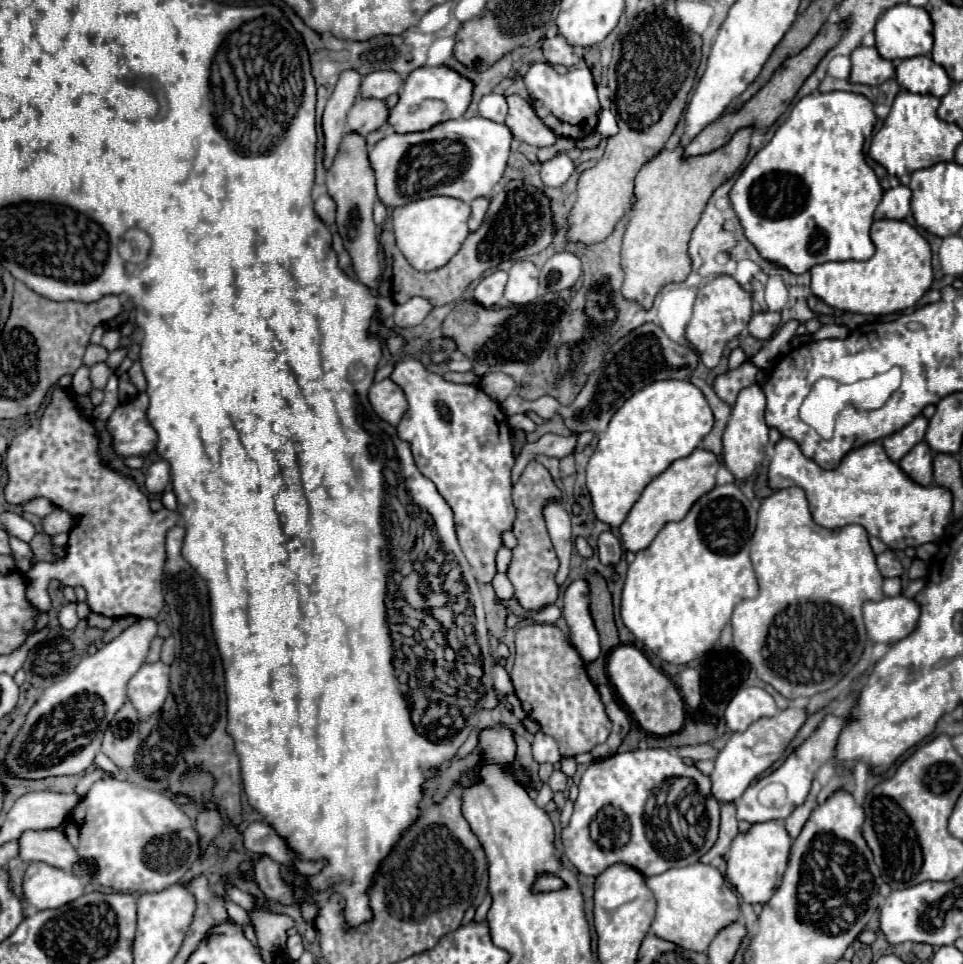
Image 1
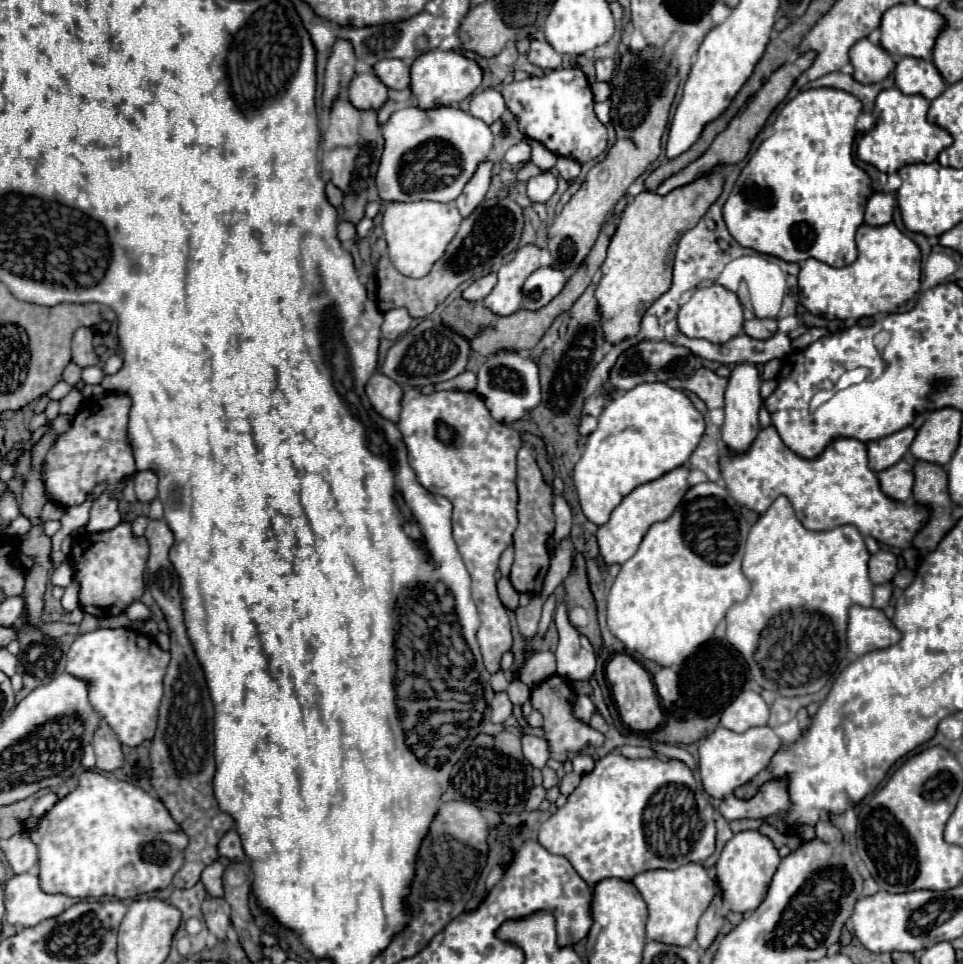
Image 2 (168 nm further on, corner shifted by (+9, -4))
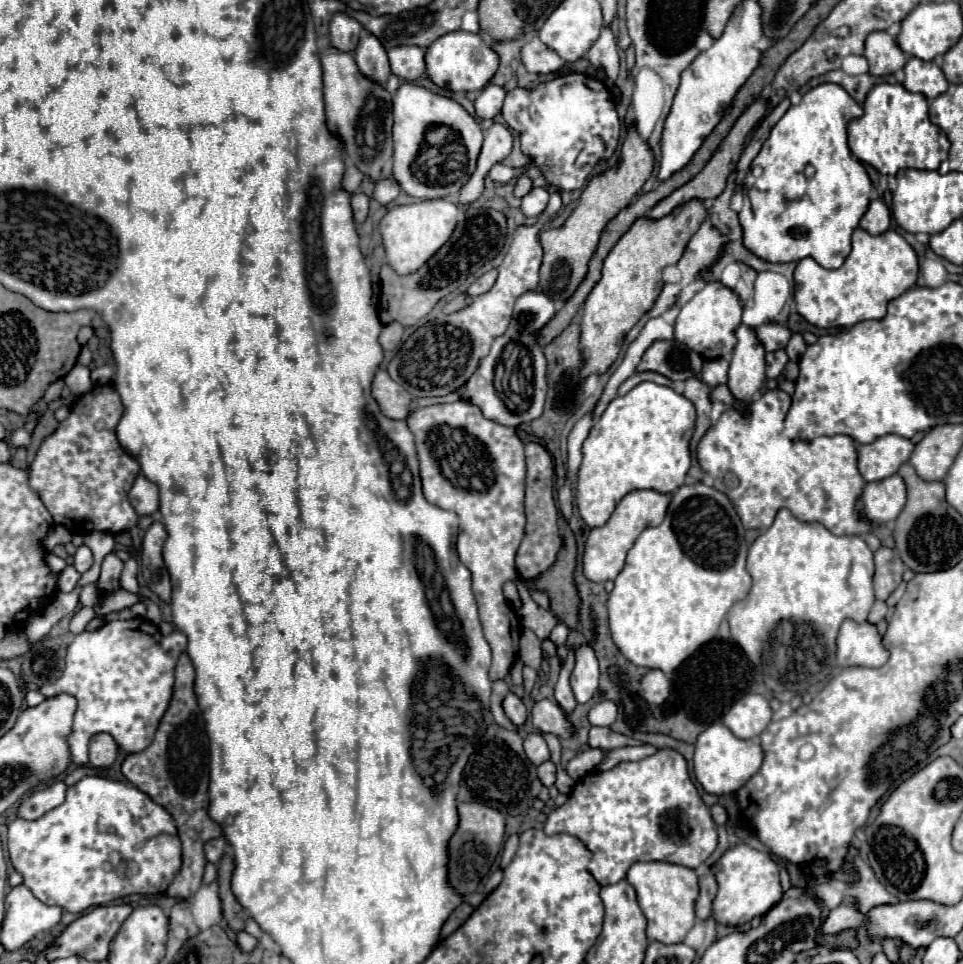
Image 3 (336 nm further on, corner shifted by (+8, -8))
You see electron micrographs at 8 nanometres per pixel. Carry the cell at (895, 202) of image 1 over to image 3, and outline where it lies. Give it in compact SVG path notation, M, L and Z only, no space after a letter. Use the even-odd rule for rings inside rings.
M873 200L859 226L869 234L883 234L891 226L891 212L883 200Z

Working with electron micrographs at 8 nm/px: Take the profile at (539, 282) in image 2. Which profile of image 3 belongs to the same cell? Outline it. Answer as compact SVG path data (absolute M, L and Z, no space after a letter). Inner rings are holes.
M537 288L519 296L507 332L493 342L491 352L479 362L475 374L467 382L467 400L479 406L485 418L503 426L517 428L519 424L531 422L541 416L547 392L547 362L541 346L535 342L535 332L553 316L555 304L543 290Z

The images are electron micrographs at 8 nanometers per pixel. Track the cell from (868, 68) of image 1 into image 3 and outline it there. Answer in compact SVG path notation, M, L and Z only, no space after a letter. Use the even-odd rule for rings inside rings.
M873 32L865 40L863 56L869 62L869 74L871 76L887 76L895 74L905 66L905 54L895 42L895 36L889 36L887 32Z

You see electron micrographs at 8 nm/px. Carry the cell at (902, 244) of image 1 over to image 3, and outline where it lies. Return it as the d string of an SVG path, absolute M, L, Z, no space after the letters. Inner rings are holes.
M863 228L853 232L853 250L847 256L845 264L839 270L825 270L813 258L803 258L797 262L795 268L795 302L797 312L811 324L819 328L837 328L837 326L855 326L857 322L865 320L879 320L887 312L887 302L901 296L909 288L915 286L919 272L919 262L915 250L909 242L897 234L895 230L887 230L883 234L869 234Z

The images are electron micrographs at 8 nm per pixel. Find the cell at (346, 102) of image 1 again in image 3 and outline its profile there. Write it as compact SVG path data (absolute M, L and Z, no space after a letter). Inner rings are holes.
M335 14L329 28L329 44L341 52L355 52L363 36L363 26L347 14Z

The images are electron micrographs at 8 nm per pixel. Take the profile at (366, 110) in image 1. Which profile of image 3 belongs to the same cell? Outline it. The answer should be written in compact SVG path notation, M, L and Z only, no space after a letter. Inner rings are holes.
M371 34L361 38L355 50L355 62L363 76L371 76L371 80L379 80L379 84L385 84L391 76L387 52L383 50L381 42Z

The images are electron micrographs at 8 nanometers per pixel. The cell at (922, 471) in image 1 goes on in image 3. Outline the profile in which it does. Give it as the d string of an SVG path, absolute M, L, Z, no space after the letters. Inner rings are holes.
M899 474L869 482L859 498L859 512L865 514L873 524L887 524L899 516L907 498L907 486Z

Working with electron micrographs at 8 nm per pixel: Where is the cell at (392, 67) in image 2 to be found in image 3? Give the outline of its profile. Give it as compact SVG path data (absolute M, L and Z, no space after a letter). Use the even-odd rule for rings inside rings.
M399 46L399 48L391 48L387 54L389 54L391 72L405 82L413 82L425 72L425 60L423 60L425 50L423 48Z

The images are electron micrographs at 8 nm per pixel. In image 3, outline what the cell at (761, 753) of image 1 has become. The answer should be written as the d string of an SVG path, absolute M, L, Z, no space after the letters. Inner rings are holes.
M711 724L699 734L695 744L695 778L709 794L733 794L737 792L763 762L763 746L759 740L741 740L723 724Z

